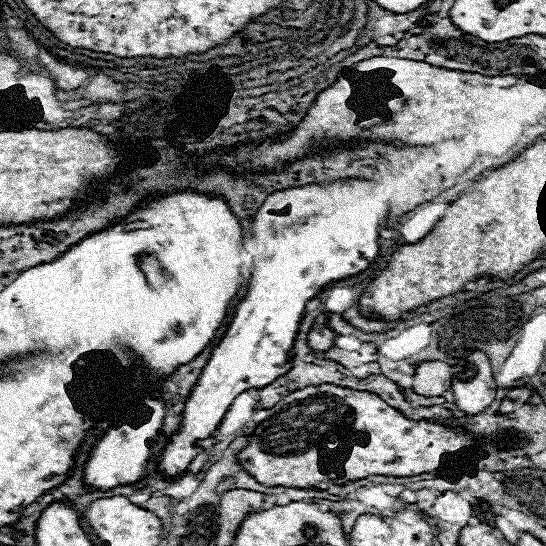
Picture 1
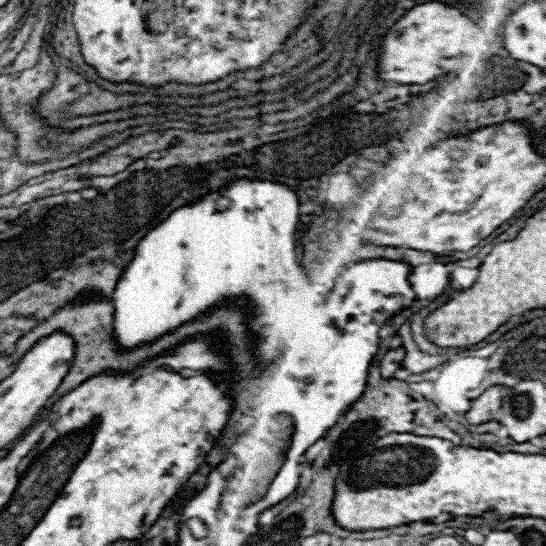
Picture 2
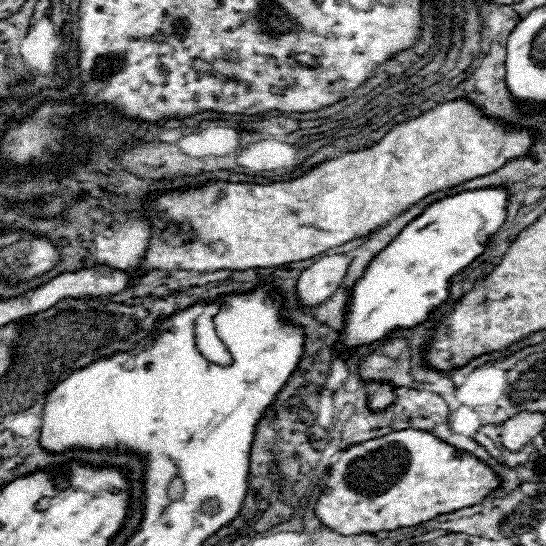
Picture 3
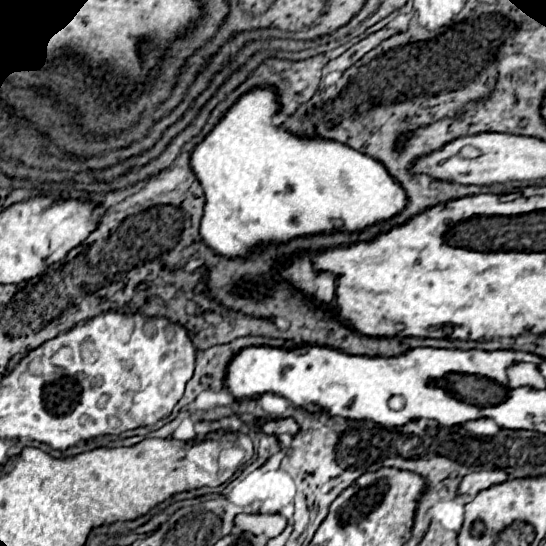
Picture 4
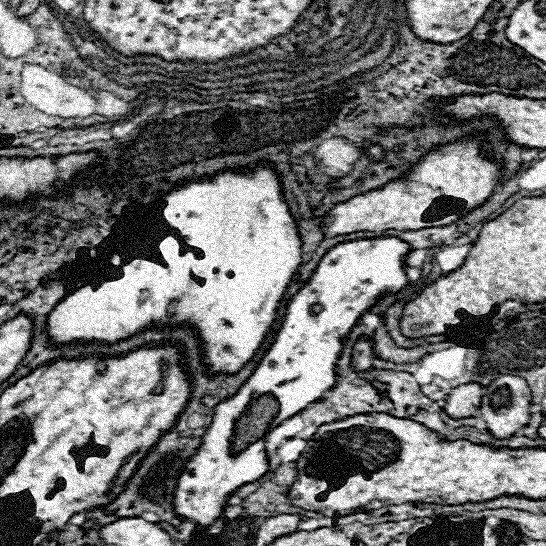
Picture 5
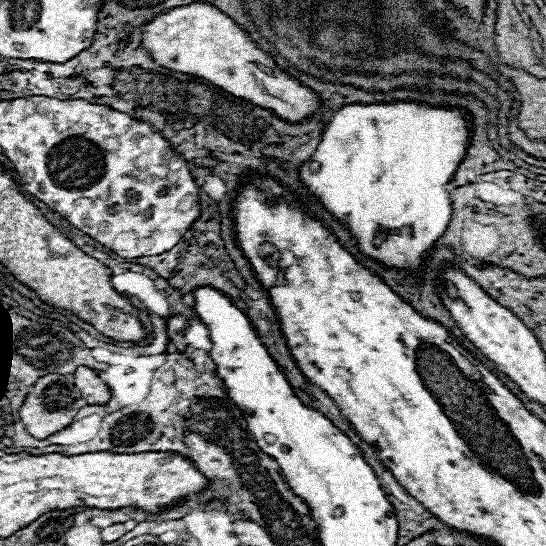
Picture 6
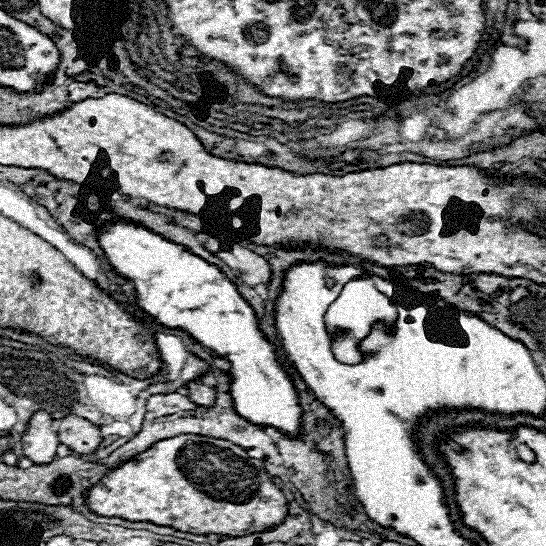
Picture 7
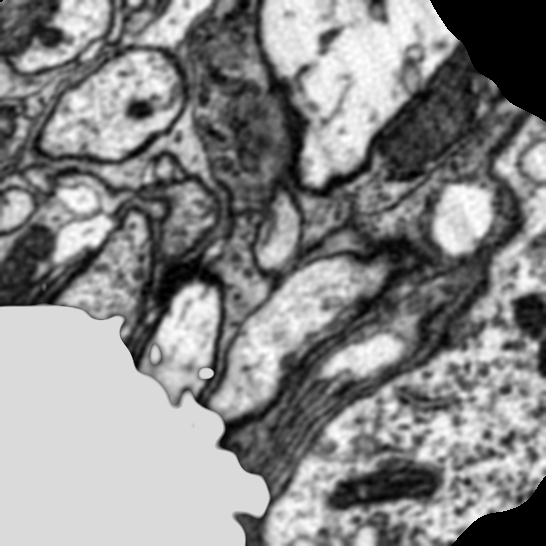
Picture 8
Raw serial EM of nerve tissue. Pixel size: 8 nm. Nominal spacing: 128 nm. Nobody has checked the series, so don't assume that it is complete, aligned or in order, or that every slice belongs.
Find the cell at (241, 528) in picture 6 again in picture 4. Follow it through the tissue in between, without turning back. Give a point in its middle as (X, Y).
(472, 484)

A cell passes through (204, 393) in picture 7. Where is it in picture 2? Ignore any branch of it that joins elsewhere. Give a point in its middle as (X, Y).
(393, 360)

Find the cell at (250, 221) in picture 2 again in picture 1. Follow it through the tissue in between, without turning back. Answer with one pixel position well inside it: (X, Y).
(97, 293)

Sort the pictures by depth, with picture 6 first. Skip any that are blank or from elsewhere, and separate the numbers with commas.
6, 4, 2, 5, 1, 7, 3, 8

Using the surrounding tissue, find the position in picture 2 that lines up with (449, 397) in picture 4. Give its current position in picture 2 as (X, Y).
(268, 462)

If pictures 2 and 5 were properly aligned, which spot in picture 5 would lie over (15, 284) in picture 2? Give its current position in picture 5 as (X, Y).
(9, 233)

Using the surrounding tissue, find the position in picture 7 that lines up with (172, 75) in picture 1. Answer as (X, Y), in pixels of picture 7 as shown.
(326, 110)

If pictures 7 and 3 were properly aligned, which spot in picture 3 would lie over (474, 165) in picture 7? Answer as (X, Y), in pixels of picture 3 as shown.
(107, 178)

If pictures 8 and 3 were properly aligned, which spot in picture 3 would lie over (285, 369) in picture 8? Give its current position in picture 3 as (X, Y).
(347, 179)

